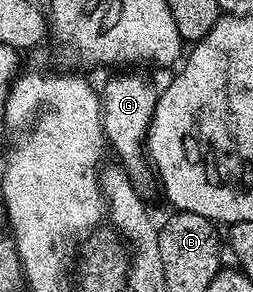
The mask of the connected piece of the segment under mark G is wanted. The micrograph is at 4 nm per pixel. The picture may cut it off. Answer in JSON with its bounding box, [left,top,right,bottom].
[100,76,159,182]

